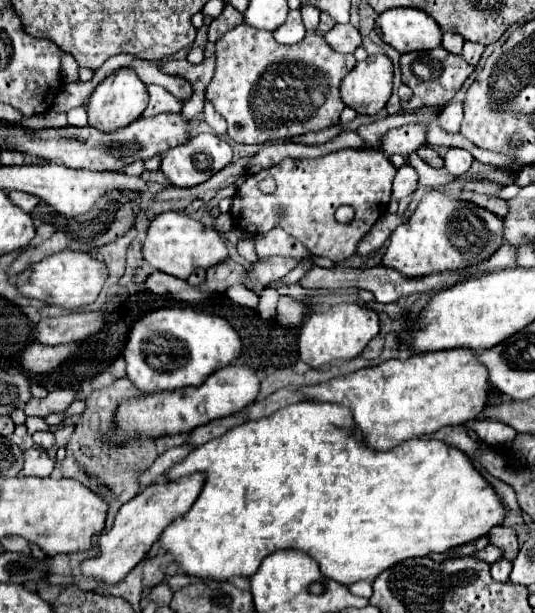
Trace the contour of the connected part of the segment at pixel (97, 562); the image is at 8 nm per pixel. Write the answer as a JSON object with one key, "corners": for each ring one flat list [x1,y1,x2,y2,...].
{"corners":[[193,473,191,477,181,477,179,481,167,481,167,477,161,475,149,487,145,487,137,497,123,503,111,531,101,533,99,537,101,553,95,559,83,563,83,573,97,577,109,585,119,583,139,561,143,561,151,545,159,539,159,533,163,533,163,529,175,517,187,513,187,509,195,503,195,497,201,493,203,481,205,481,203,473]]}

